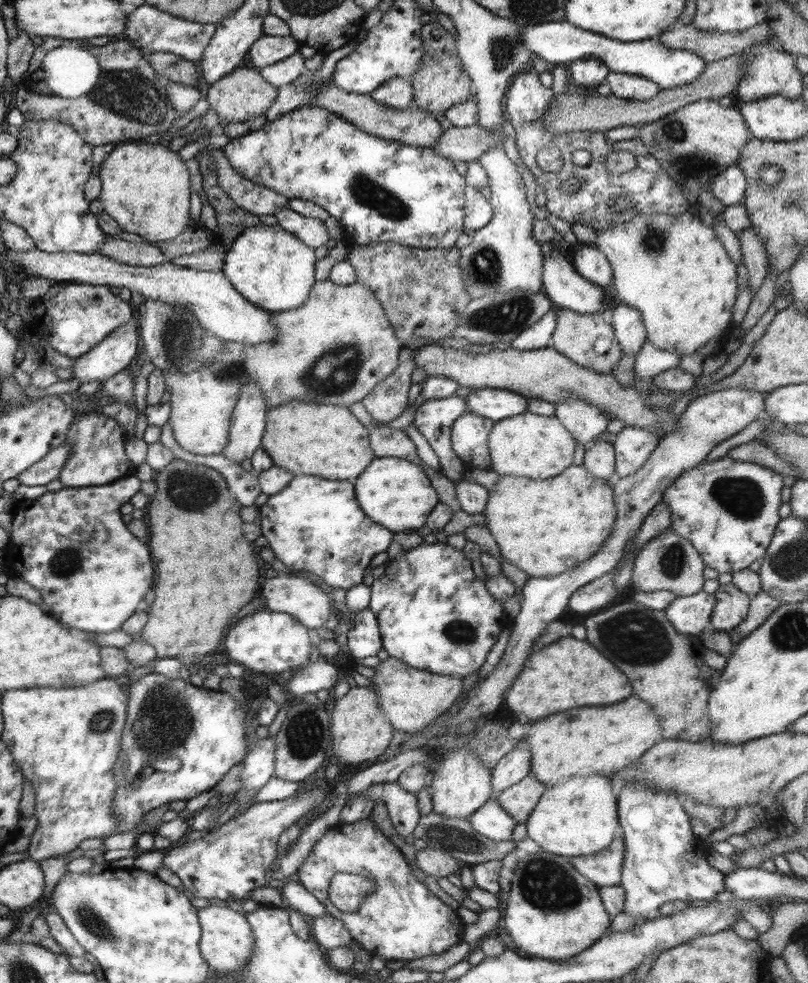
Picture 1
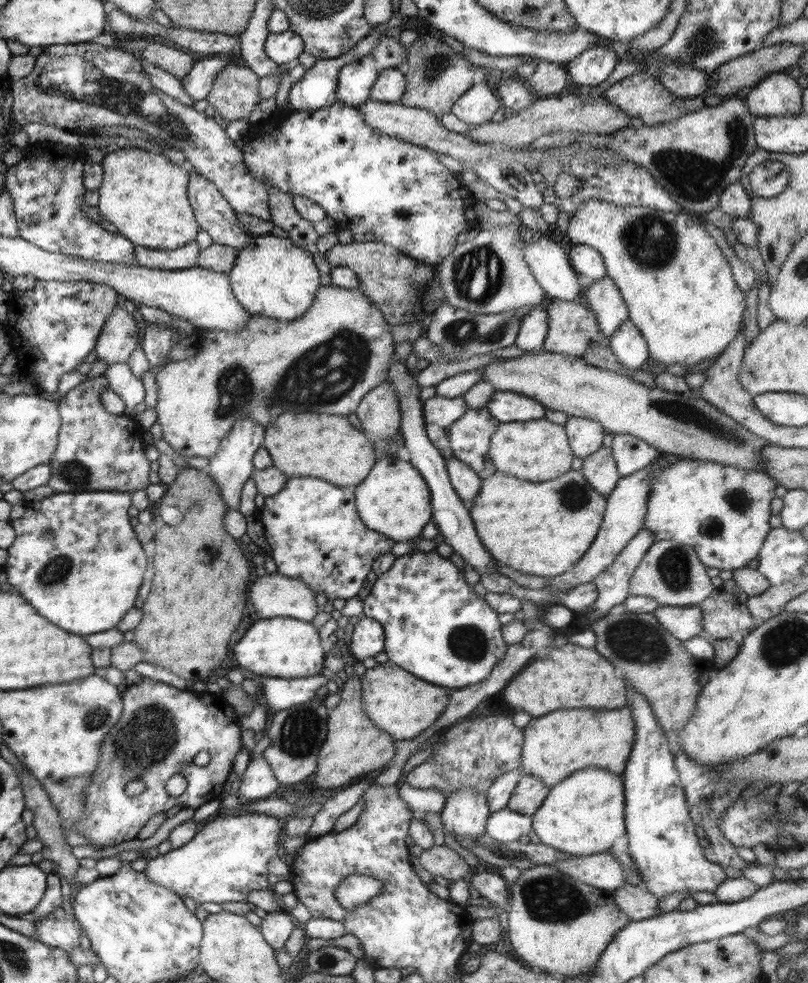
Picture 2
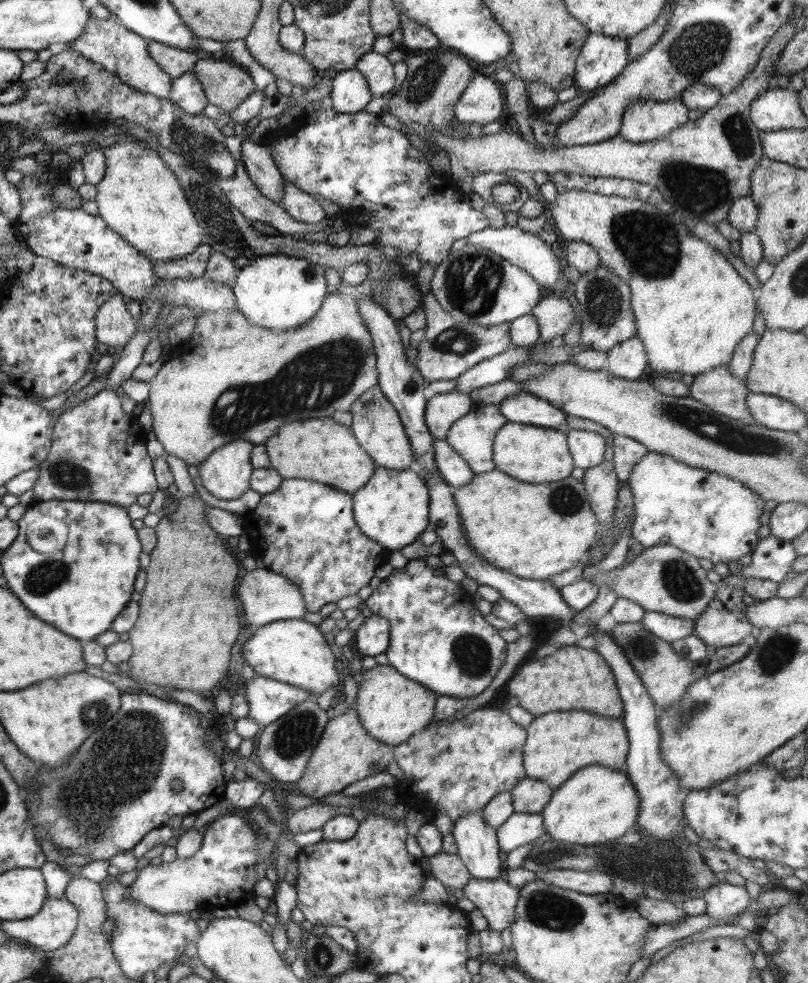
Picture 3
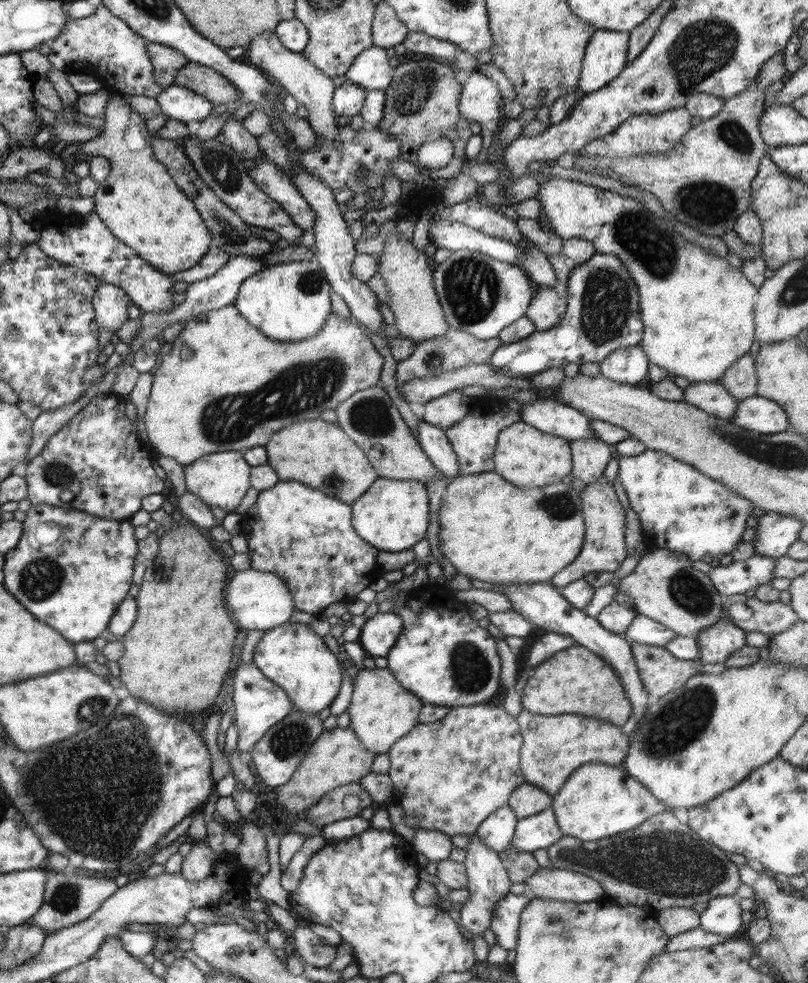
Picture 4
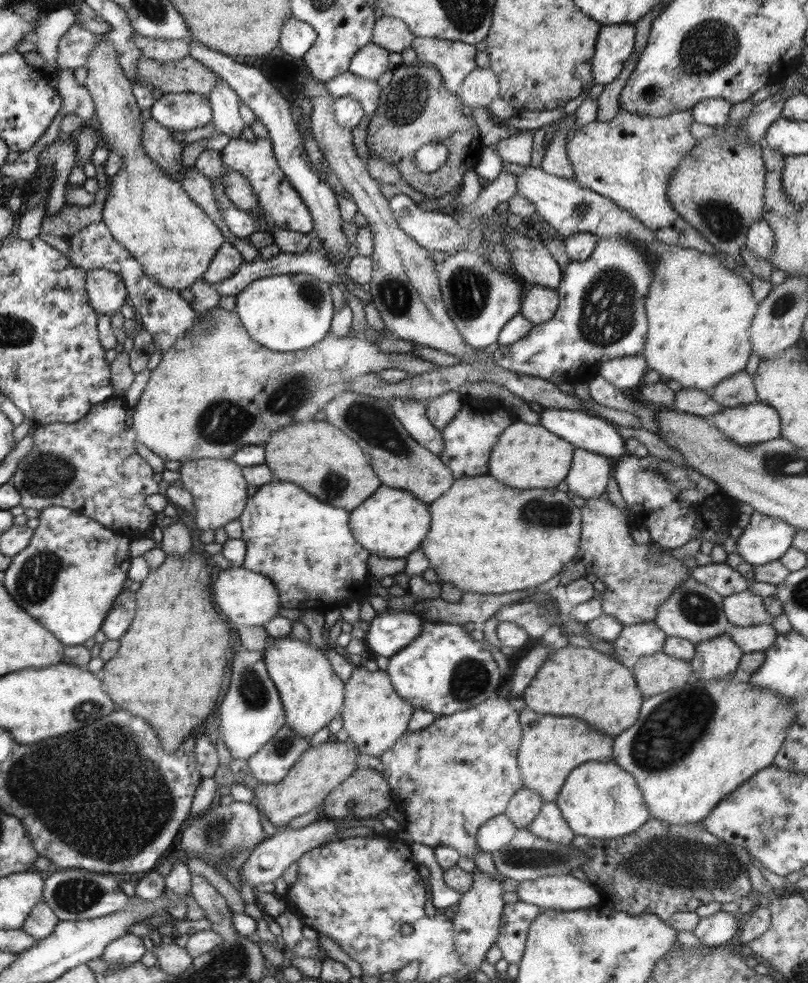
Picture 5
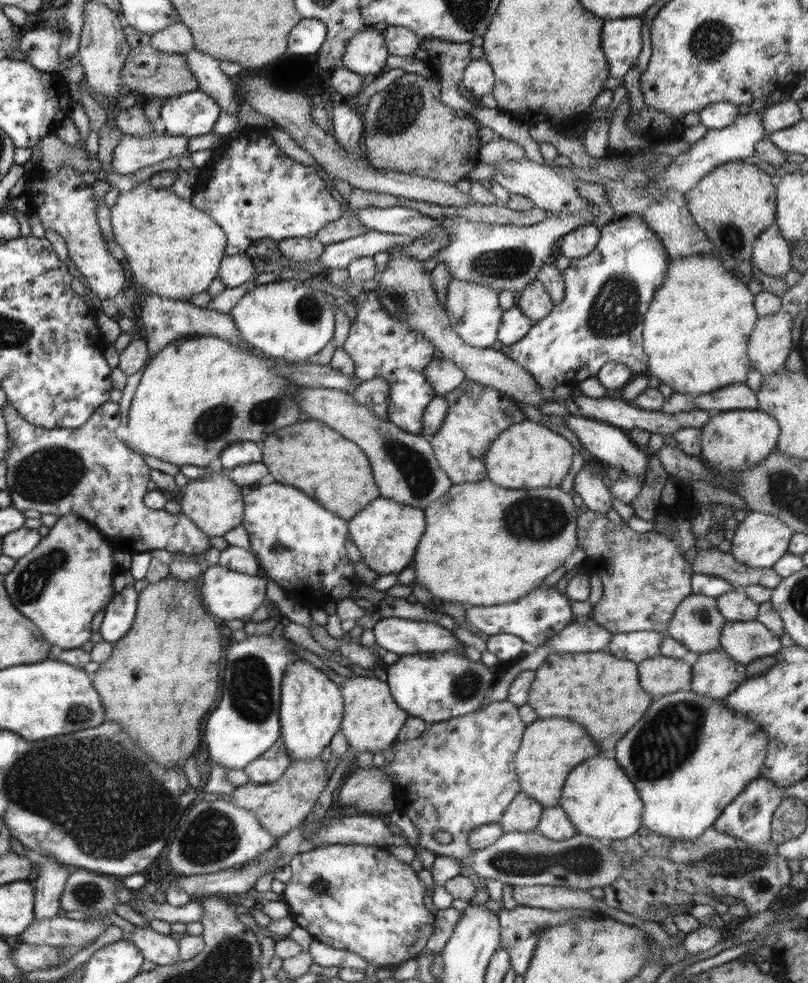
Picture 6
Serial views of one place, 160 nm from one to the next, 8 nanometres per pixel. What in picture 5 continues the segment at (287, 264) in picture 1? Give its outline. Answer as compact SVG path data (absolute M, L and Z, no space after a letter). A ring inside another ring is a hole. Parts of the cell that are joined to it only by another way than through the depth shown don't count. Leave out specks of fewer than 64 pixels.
M306 273L262 277L235 296L236 307L248 334L276 352L296 352L318 344L331 330L335 313L329 282Z

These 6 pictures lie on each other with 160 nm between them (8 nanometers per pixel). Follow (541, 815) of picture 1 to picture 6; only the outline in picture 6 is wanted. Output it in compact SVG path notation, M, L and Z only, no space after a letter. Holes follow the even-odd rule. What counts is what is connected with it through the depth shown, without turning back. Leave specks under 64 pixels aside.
M596 756L574 767L562 787L560 807L577 832L592 838L622 840L642 828L643 802L635 784L614 758Z

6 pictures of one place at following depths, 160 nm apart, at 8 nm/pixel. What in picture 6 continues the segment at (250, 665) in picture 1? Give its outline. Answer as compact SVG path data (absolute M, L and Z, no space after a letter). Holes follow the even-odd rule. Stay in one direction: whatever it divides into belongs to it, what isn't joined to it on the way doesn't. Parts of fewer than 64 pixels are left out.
M292 661L281 680L279 700L280 736L293 760L320 756L341 728L344 699L340 687L330 676L308 661Z

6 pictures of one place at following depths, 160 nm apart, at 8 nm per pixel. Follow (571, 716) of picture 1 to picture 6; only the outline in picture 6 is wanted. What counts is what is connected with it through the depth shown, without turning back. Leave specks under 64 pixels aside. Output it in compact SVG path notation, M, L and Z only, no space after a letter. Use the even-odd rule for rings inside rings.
M542 718L532 722L521 738L521 745L514 755L514 764L517 772L517 780L521 790L534 800L537 800L543 807L558 807L562 798L562 787L570 770L584 762L586 758L594 758L600 754L600 748L596 742L588 736L588 732L582 728L582 724L566 720L566 718Z

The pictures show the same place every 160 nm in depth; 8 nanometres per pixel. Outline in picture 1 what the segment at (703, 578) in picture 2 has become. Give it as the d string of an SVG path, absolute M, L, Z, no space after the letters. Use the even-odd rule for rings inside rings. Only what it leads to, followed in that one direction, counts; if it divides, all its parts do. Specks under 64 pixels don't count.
M668 529L641 546L634 559L631 583L640 592L670 590L676 594L676 598L694 596L703 591L703 570L706 567L693 544L688 539L678 536L674 530Z

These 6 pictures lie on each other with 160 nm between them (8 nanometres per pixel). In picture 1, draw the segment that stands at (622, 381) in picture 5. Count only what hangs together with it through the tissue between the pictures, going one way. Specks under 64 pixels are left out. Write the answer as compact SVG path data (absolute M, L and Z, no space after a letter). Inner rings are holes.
M620 302L613 307L611 323L624 354L635 355L647 339L647 330L640 311Z

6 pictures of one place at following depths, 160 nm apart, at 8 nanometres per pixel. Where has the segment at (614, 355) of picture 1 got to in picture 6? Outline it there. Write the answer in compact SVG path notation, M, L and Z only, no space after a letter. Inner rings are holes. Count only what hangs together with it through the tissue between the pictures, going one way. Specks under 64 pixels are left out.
M538 279L523 288L518 296L520 310L533 322L546 318L553 309L553 300Z

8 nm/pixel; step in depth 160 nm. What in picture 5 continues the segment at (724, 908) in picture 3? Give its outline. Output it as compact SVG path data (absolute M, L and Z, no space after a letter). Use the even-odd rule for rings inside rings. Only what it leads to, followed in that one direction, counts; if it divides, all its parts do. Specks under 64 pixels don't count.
M723 909L699 919L693 934L706 947L726 946L738 934L738 919Z

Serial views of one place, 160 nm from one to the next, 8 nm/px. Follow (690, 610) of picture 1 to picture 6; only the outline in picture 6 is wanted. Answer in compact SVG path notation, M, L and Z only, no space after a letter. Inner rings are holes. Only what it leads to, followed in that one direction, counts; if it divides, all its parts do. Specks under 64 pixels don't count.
M640 631L613 634L607 652L632 662L654 658L660 655L661 642L666 636L660 631Z

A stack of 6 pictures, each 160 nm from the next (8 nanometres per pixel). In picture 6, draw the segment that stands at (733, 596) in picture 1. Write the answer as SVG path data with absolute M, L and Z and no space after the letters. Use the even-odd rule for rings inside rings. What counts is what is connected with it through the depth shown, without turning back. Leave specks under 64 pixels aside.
M722 648L717 651L705 652L697 655L696 662L691 666L691 688L690 690L709 696L714 700L724 700L743 681L748 679L745 666L734 660Z

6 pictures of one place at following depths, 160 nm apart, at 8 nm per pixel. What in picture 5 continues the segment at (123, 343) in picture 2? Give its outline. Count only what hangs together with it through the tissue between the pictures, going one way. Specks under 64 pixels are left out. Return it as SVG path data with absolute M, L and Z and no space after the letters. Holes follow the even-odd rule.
M107 268L86 270L89 303L99 314L114 314L126 300L126 288L119 274Z

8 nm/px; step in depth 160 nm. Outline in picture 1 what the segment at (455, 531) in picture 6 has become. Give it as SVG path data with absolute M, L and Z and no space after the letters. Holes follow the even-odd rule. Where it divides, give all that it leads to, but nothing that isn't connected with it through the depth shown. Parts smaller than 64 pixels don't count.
M572 465L564 472L553 476L552 479L548 480L531 480L525 477L518 476L502 476L500 481L494 485L494 489L488 494L488 503L482 515L485 516L485 526L490 530L490 534L496 538L502 554L512 562L516 564L518 568L522 568L524 572L527 572L529 577L542 578L551 577L562 574L570 568L576 568L578 564L592 558L599 550L606 540L610 539L612 535L612 525L616 523L616 512L618 512L616 504L614 504L614 492L611 487L611 482L602 480L602 478L596 478L596 475L590 474L584 466Z

